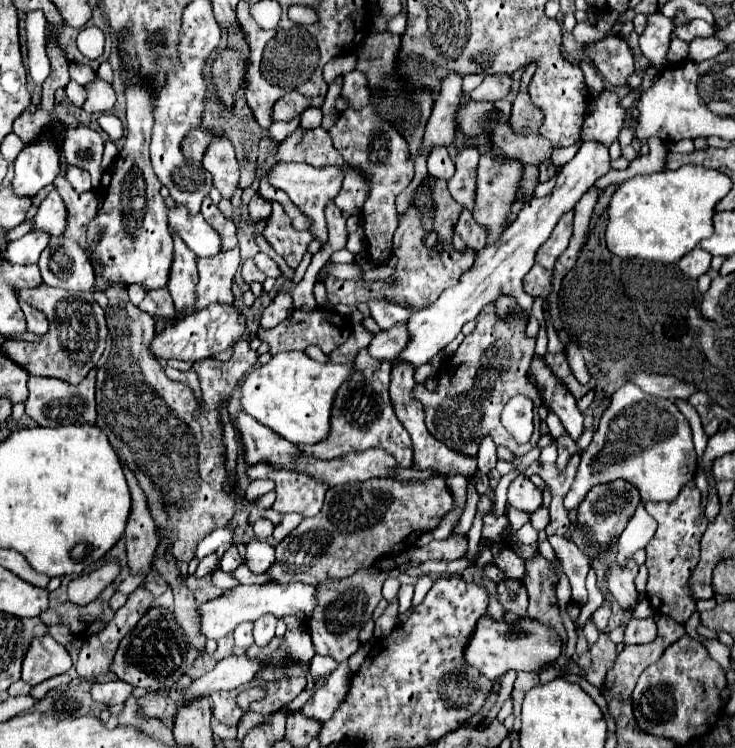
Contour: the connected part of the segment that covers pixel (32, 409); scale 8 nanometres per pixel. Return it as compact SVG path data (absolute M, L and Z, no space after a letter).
M91 370L87 378L79 386L67 386L67 382L59 382L55 378L29 378L29 398L25 402L25 412L39 424L39 426L57 426L67 422L95 422L95 374Z

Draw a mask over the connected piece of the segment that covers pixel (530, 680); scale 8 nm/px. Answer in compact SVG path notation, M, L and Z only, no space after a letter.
M521 672L515 680L515 688L513 688L513 714L515 718L519 718L521 714L521 698L527 690L531 690L531 686L535 686L537 682L537 672Z

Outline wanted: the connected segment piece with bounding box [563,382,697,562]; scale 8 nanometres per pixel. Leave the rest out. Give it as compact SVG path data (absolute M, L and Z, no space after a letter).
M627 382L613 394L611 406L601 418L601 428L595 432L593 442L581 452L579 474L575 476L575 482L565 496L563 506L569 512L575 510L595 484L607 484L619 478L635 482L641 494L641 504L619 538L619 550L615 560L623 562L629 560L637 550L645 548L645 544L655 534L655 522L649 522L649 514L643 508L645 502L675 498L679 490L689 480L693 480L695 472L697 454L691 440L691 428L679 408L671 400L659 400L651 394L647 396L647 392L643 392L639 386Z

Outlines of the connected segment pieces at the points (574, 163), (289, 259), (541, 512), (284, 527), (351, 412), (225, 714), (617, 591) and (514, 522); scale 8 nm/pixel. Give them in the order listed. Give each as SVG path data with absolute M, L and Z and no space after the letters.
M583 142L579 148L579 154L571 162L567 162L561 172L557 174L557 184L555 190L545 196L545 198L533 198L525 202L521 208L517 220L503 232L499 242L493 242L491 246L485 246L483 250L475 252L475 262L473 266L459 278L459 284L453 288L447 288L431 306L413 312L409 318L409 330L411 330L411 342L407 350L399 356L403 362L411 362L413 366L427 364L437 352L441 352L463 328L465 322L473 320L483 306L495 302L499 296L511 296L519 298L519 306L527 312L531 312L533 306L533 296L529 296L523 290L523 276L531 270L535 262L535 254L539 246L551 236L555 224L559 218L571 210L579 198L595 184L597 178L607 174L610 170L609 149L599 142Z
M273 202L273 214L267 222L265 238L273 246L273 250L277 254L281 254L285 258L287 266L293 270L299 266L299 262L307 250L307 244L313 240L311 234L297 232L291 226L291 218L285 214L285 210L279 202Z
M537 508L533 514L531 514L531 524L535 530L545 530L545 526L549 524L549 510L547 508Z
M283 514L283 522L273 530L273 538L281 542L291 530L295 530L301 524L301 520L303 520L301 514Z
M367 348L359 350L355 356L355 368L359 370L347 382L341 384L331 408L331 430L329 436L317 444L305 446L297 444L299 454L315 460L333 460L349 452L363 452L371 446L381 446L393 454L401 468L413 466L413 444L409 432L397 420L393 404L389 400L389 372L391 364L387 360L373 358Z
M229 690L229 692L211 692L209 698L211 698L211 704L213 704L213 716L221 722L221 724L237 724L245 714L247 710L241 710L235 702L239 690Z
M631 558L627 562L627 566L619 566L619 564L613 564L611 570L609 570L609 576L607 576L607 588L611 590L613 598L619 602L621 610L633 610L635 608L635 602L639 598L637 590L635 590L635 576L637 576L637 564L635 560Z
M506 504L506 516L508 517L511 529L514 532L519 530L519 528L530 520L530 513L517 510L509 504Z

